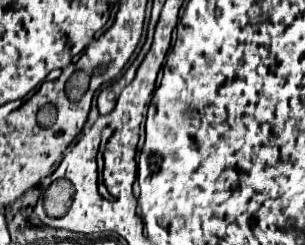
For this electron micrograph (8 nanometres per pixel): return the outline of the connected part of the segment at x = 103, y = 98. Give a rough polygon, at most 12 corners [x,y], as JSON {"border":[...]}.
{"border":[[102,90],[98,94],[98,110],[106,114],[116,104],[120,90]]}

